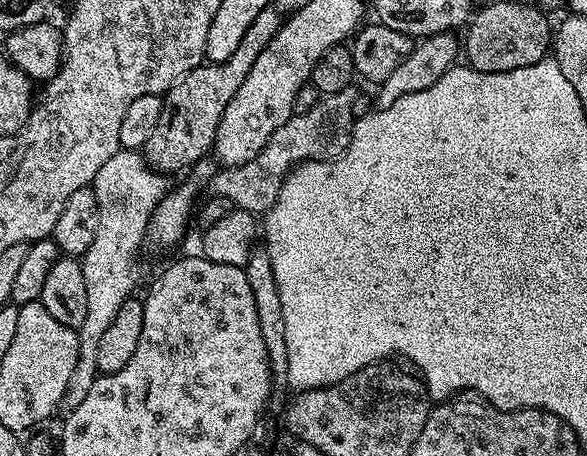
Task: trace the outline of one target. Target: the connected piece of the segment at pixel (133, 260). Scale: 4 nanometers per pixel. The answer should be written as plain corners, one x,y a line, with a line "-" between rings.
122,148
113,156
109,156
109,160
105,160
105,164
101,164
101,168
97,171
93,183
99,209
97,232
93,236
93,244
89,244
89,248
81,256
85,272
85,324
81,324
77,328
79,331
79,359
77,368
73,370
73,377
69,380
65,399
68,407
81,404
81,400
85,400
85,396
89,396
89,388
93,388
99,374
97,348
101,344
101,336
105,336
109,324
113,324
113,316
117,316
121,304
125,304
125,300
136,293
135,285
139,282
139,249
142,248
143,242
148,241
148,230
154,210
169,191
169,183
167,184
163,178
166,177
160,171
153,166
148,166
146,157
140,151

